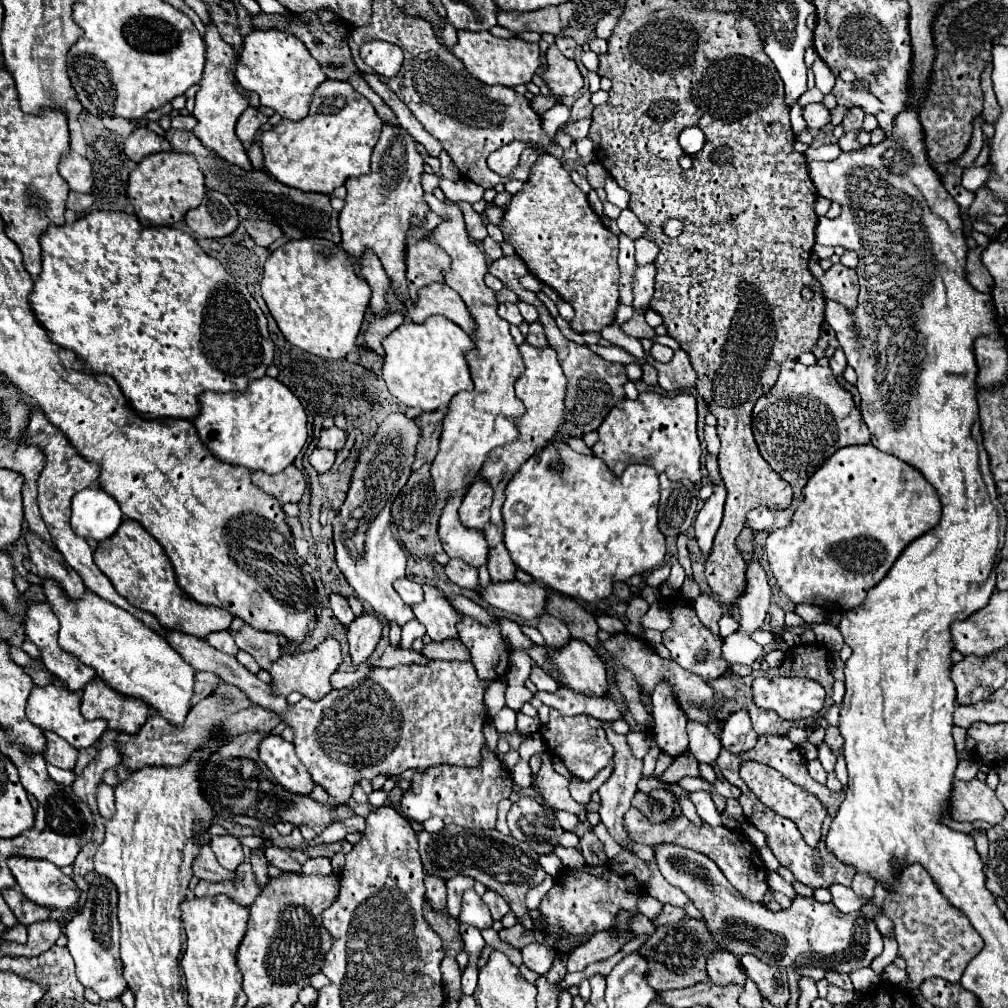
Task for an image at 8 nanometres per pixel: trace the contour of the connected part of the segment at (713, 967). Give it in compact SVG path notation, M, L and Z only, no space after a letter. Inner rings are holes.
M714 949L708 953L706 957L706 971L710 975L710 979L718 985L726 985L726 983L740 983L744 985L746 975L744 969L740 967L740 961L722 949Z

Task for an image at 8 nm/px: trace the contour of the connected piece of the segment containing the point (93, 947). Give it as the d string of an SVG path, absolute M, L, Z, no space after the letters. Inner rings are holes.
M98 877L94 885L88 891L88 897L82 905L82 909L66 923L66 935L68 935L68 949L76 963L76 975L84 987L94 989L102 999L114 1001L120 999L122 993L128 989L122 977L120 967L120 953L118 953L118 917L116 917L116 887L104 877Z

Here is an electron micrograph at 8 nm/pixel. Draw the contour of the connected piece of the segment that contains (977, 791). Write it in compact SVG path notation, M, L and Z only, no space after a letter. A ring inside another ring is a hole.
M954 781L954 799L950 817L956 821L986 821L998 825L1006 817L1004 805L998 801L994 789L984 781Z

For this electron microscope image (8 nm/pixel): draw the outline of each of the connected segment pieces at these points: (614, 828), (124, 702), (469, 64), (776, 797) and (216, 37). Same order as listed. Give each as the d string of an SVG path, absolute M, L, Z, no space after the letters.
M604 723L604 729L606 729L606 733L608 733L608 741L614 745L614 773L612 773L612 777L600 787L600 791L598 791L598 795L600 795L600 799L602 799L602 807L600 807L598 813L600 813L600 821L608 827L610 835L614 837L614 841L616 841L618 845L622 845L628 853L634 853L632 849L628 849L628 845L634 843L634 839L630 837L630 833L628 833L628 829L626 829L626 825L624 825L624 813L632 807L630 801L632 801L632 797L634 797L636 791L638 791L636 783L642 779L642 761L636 759L636 757L632 757L630 747L628 747L624 735L616 735L616 733L608 727L608 723Z
M90 681L84 687L80 709L84 719L94 721L100 717L108 723L108 729L128 735L136 735L150 715L144 703L132 703L132 699L116 695L106 683L96 681Z
M458 31L458 43L452 47L452 53L464 61L464 67L470 75L480 79L486 85L526 85L532 81L536 69L540 67L540 49L538 43L528 43L520 37L500 39L490 31Z
M744 761L740 765L740 776L743 781L748 785L749 789L754 793L754 795L767 807L770 807L776 813L780 813L782 816L792 819L808 845L816 847L818 839L820 839L820 827L822 827L822 821L826 817L826 809L824 805L808 791L796 787L794 783L790 783L784 775L780 775L776 769L772 767L766 767L758 761Z
M212 21L206 25L204 43L206 43L206 69L204 69L204 77L200 81L200 91L196 93L196 107L192 113L198 119L198 125L192 131L194 133L198 131L196 137L208 149L212 149L216 155L220 155L226 161L232 161L244 169L252 169L248 153L246 153L244 145L240 143L240 139L236 137L236 131L234 131L238 117L248 107L248 97L244 97L240 93L236 77L234 77L236 65L240 61L240 53L236 49L232 49L226 41L222 41L222 37L220 37L220 33Z

